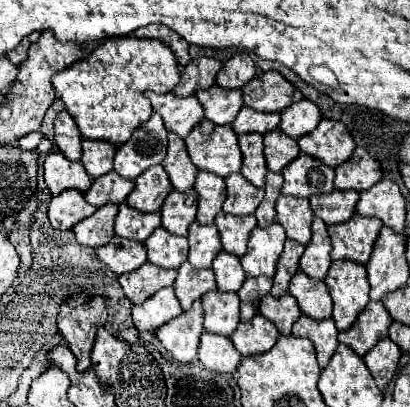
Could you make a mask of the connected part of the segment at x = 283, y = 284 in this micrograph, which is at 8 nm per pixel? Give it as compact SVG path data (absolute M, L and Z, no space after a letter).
M291 239L285 241L285 249L279 257L279 263L277 263L277 273L273 277L273 289L271 289L271 295L273 297L281 297L287 293L289 289L289 281L291 277L299 271L299 257L303 253L303 247Z

